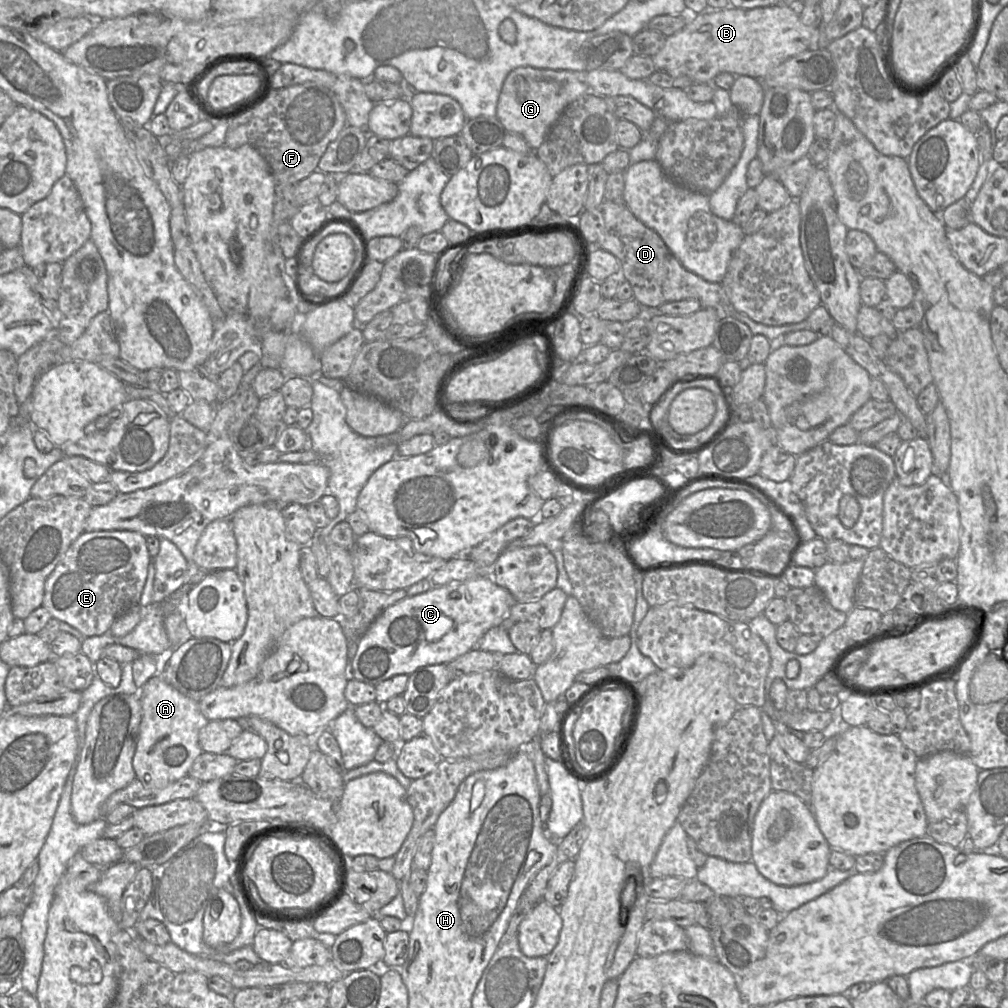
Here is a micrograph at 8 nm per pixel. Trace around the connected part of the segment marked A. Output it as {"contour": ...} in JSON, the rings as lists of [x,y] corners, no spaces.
{"contour":[[[159,674],[140,689],[142,718],[132,765],[136,778],[146,787],[164,788],[184,778],[195,759],[203,752],[198,741],[200,730],[209,720],[201,713],[199,701],[180,693]]]}

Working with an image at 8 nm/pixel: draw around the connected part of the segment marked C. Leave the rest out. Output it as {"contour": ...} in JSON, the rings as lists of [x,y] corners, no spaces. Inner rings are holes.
{"contour":[[[490,575],[452,581],[446,585],[433,586],[424,593],[407,596],[387,607],[362,635],[352,659],[352,677],[376,686],[395,675],[410,675],[423,666],[448,664],[475,647],[490,628],[500,626],[515,602],[511,593],[499,586]]]}

